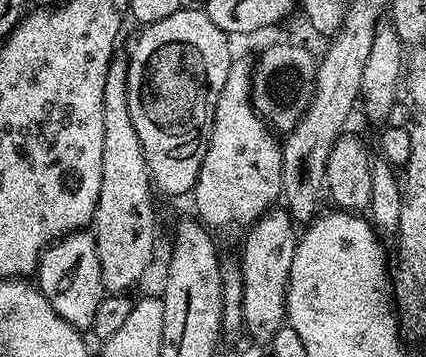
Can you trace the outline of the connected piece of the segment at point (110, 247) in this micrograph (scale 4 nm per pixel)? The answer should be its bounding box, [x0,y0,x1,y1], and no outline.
[90,56,156,294]

